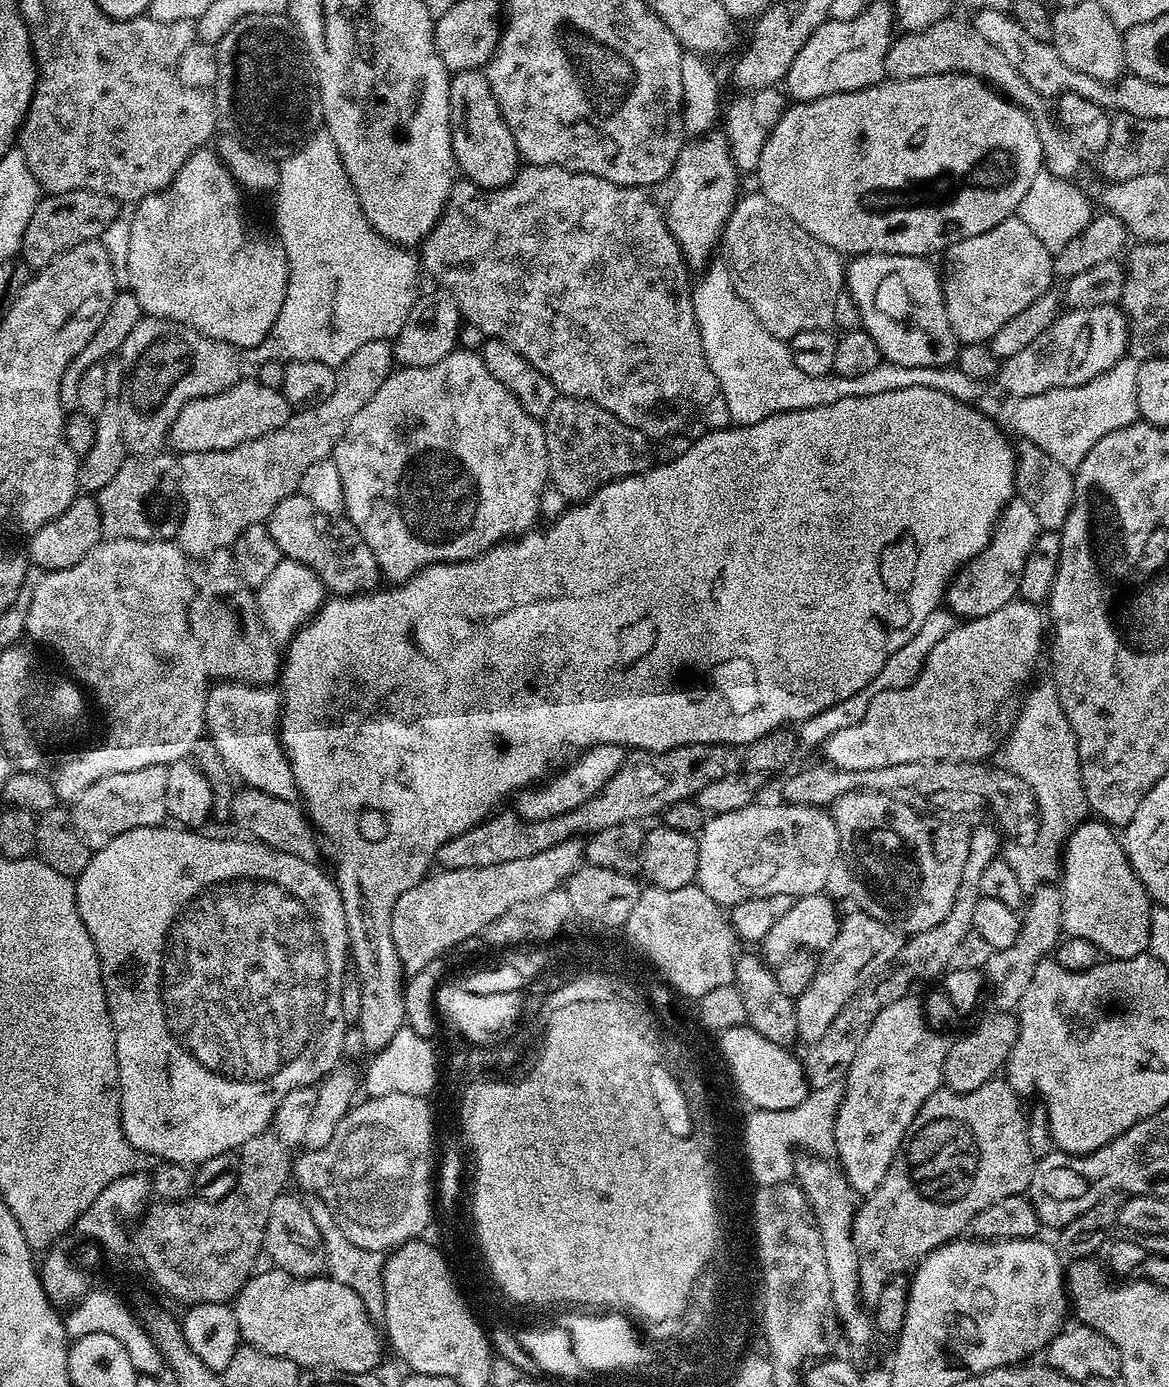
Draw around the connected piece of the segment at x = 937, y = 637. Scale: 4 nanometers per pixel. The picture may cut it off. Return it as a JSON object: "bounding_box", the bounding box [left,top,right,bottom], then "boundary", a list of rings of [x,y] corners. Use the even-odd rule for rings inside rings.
{"bounding_box":[799,610,957,749],"boundary":[[[947,610],[932,612],[930,618],[926,618],[926,622],[922,622],[918,634],[914,634],[914,638],[910,638],[910,642],[906,642],[906,646],[902,646],[902,650],[890,654],[890,659],[886,662],[886,666],[882,666],[882,670],[878,670],[874,682],[867,684],[858,694],[854,694],[830,708],[824,708],[814,718],[805,720],[803,724],[799,725],[799,743],[801,745],[809,744],[810,747],[819,749],[830,739],[832,734],[837,734],[838,730],[843,730],[861,722],[875,695],[881,694],[883,691],[898,690],[910,686],[918,678],[930,650],[934,650],[934,646],[938,646],[938,642],[942,642],[942,638],[946,638],[946,634],[950,634],[950,630],[956,627],[957,623],[957,617]]]}

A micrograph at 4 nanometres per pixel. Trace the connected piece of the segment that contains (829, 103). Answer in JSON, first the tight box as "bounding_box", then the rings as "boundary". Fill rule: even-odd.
{"bounding_box":[754,72,1043,258],"boundary":[[[951,72],[909,80],[885,78],[879,84],[862,90],[793,103],[784,111],[779,122],[770,129],[754,179],[760,183],[759,195],[774,202],[778,210],[782,210],[794,222],[798,222],[798,226],[802,226],[802,230],[818,238],[818,242],[830,246],[845,257],[894,254],[928,258],[931,257],[931,252],[943,253],[954,242],[974,238],[998,226],[1003,220],[1015,217],[1022,198],[1026,198],[1026,190],[1030,190],[1030,182],[1034,182],[1034,178],[1043,168],[1042,142],[1038,138],[1038,130],[1030,118],[1028,109],[1021,108],[1019,104],[1009,100],[977,76],[970,76],[966,72]]]}

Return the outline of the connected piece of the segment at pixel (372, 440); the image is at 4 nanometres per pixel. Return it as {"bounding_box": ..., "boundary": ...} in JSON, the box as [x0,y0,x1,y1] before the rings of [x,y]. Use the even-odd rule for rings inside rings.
{"bounding_box":[330,350,548,582],"boundary":[[[457,350],[450,353],[442,362],[434,362],[425,368],[397,367],[374,390],[374,398],[350,418],[350,426],[346,426],[346,434],[337,442],[330,459],[337,464],[344,495],[343,515],[362,534],[362,538],[370,546],[374,558],[378,562],[383,579],[388,582],[403,582],[415,576],[423,568],[431,564],[457,564],[459,560],[472,560],[495,544],[503,544],[513,538],[531,532],[537,527],[536,520],[541,519],[540,503],[548,479],[548,455],[546,454],[546,434],[544,425],[537,417],[522,410],[522,402],[490,370],[486,370],[483,355],[479,351],[463,352]]]}

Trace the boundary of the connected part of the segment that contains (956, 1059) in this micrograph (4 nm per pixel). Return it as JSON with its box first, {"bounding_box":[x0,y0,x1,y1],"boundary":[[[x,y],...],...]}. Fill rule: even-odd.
{"bounding_box":[943,1010,1019,1093],"boundary":[[[994,1010],[984,1017],[974,1030],[949,1045],[943,1070],[943,1083],[952,1092],[970,1093],[980,1088],[1005,1067],[1017,1042],[1019,1019],[1009,1011]]]}

